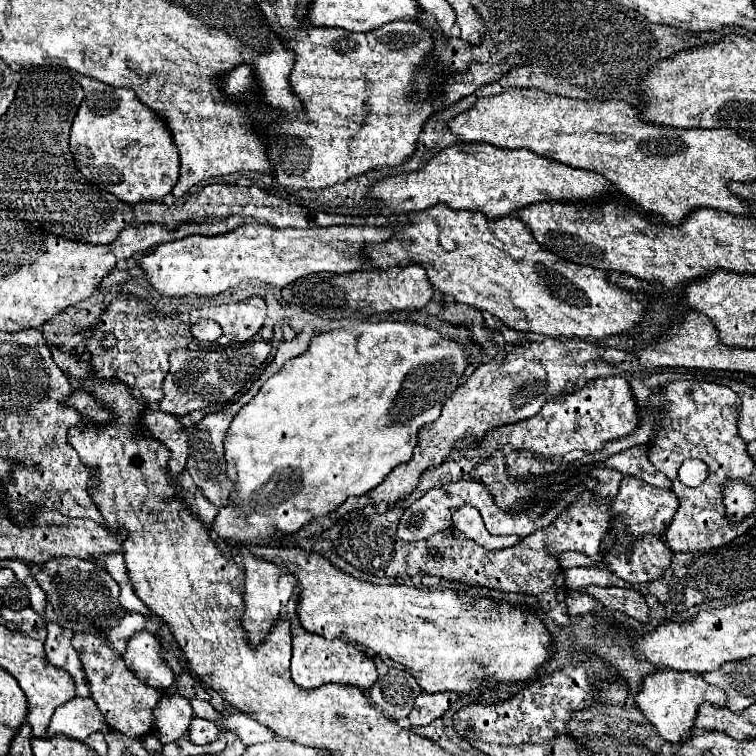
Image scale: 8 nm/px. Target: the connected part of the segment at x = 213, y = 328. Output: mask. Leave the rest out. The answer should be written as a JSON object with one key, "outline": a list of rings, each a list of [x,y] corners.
{"outline":[[[201,319],[191,327],[191,333],[193,333],[193,337],[197,337],[201,341],[213,343],[213,341],[217,341],[221,337],[221,325],[211,321],[211,319]]]}

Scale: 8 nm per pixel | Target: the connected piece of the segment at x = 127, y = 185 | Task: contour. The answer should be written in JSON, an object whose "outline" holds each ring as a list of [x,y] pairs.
{"outline":[[[81,77],[85,99],[79,105],[79,111],[73,119],[71,127],[71,153],[75,157],[75,165],[81,173],[87,171],[87,177],[91,183],[99,185],[101,189],[113,193],[121,201],[135,205],[139,201],[161,201],[171,189],[177,185],[179,177],[179,155],[173,145],[173,139],[161,121],[159,115],[155,115],[149,107],[141,105],[137,95],[131,89],[115,89],[105,83]]]}

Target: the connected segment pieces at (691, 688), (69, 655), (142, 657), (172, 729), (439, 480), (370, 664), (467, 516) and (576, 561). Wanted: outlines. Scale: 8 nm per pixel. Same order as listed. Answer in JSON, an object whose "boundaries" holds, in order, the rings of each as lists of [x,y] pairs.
{"boundaries":[[[[661,669],[661,671],[653,671],[651,675],[647,675],[645,681],[641,683],[639,693],[635,695],[635,705],[643,711],[645,719],[655,725],[655,729],[661,733],[665,741],[671,741],[671,743],[687,739],[685,733],[693,727],[693,719],[703,701],[725,707],[725,693],[705,683],[699,675],[671,671],[671,669]]],[[[47,623],[47,639],[45,639],[47,661],[59,669],[65,669],[73,677],[75,685],[87,685],[83,665],[75,655],[71,639],[73,639],[71,629],[59,623]]],[[[137,631],[129,639],[123,659],[125,659],[125,665],[133,669],[139,681],[153,685],[155,689],[167,689],[175,679],[173,669],[163,659],[161,641],[149,631]]],[[[167,693],[153,715],[155,715],[153,733],[159,737],[161,743],[171,743],[189,731],[193,711],[191,703],[185,697]]],[[[621,375],[597,379],[561,401],[547,402],[535,417],[529,417],[513,425],[491,429],[489,433],[485,433],[485,439],[481,441],[479,447],[469,447],[459,453],[451,451],[449,457],[445,457],[445,463],[437,467],[429,467],[421,475],[417,491],[421,495],[429,487],[437,487],[437,485],[461,479],[463,475],[470,473],[473,465],[489,457],[495,449],[505,447],[505,443],[509,443],[513,449],[523,449],[523,451],[533,449],[541,457],[557,457],[573,450],[593,453],[593,451],[601,450],[609,441],[631,435],[633,431],[637,431],[637,427],[639,427],[639,407],[633,397],[629,381]]],[[[295,591],[295,595],[289,599],[287,611],[285,611],[285,617],[291,621],[291,637],[293,637],[293,657],[291,657],[291,677],[293,677],[293,681],[303,689],[315,689],[315,687],[321,687],[321,685],[327,685],[327,683],[345,683],[345,685],[355,685],[359,689],[369,689],[377,681],[375,659],[369,657],[365,651],[361,651],[353,643],[341,641],[341,639],[329,641],[321,635],[315,635],[315,633],[309,633],[307,629],[303,629],[299,617],[297,617],[297,605],[299,605],[299,595]]],[[[473,505],[459,507],[453,513],[453,525],[485,549],[505,549],[505,547],[513,547],[515,543],[519,543],[517,537],[493,537],[493,535],[489,535],[483,520],[480,519],[479,511]]],[[[560,553],[557,561],[564,570],[571,567],[589,567],[593,563],[593,559],[583,553]]]]}

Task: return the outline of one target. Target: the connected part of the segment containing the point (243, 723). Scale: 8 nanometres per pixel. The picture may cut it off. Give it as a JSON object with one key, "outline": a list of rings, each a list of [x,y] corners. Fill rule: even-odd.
{"outline":[[[237,713],[231,717],[223,717],[223,727],[233,731],[245,745],[255,745],[255,743],[263,743],[263,741],[275,741],[277,735],[267,729],[267,725],[255,721],[251,715],[247,713]]]}

